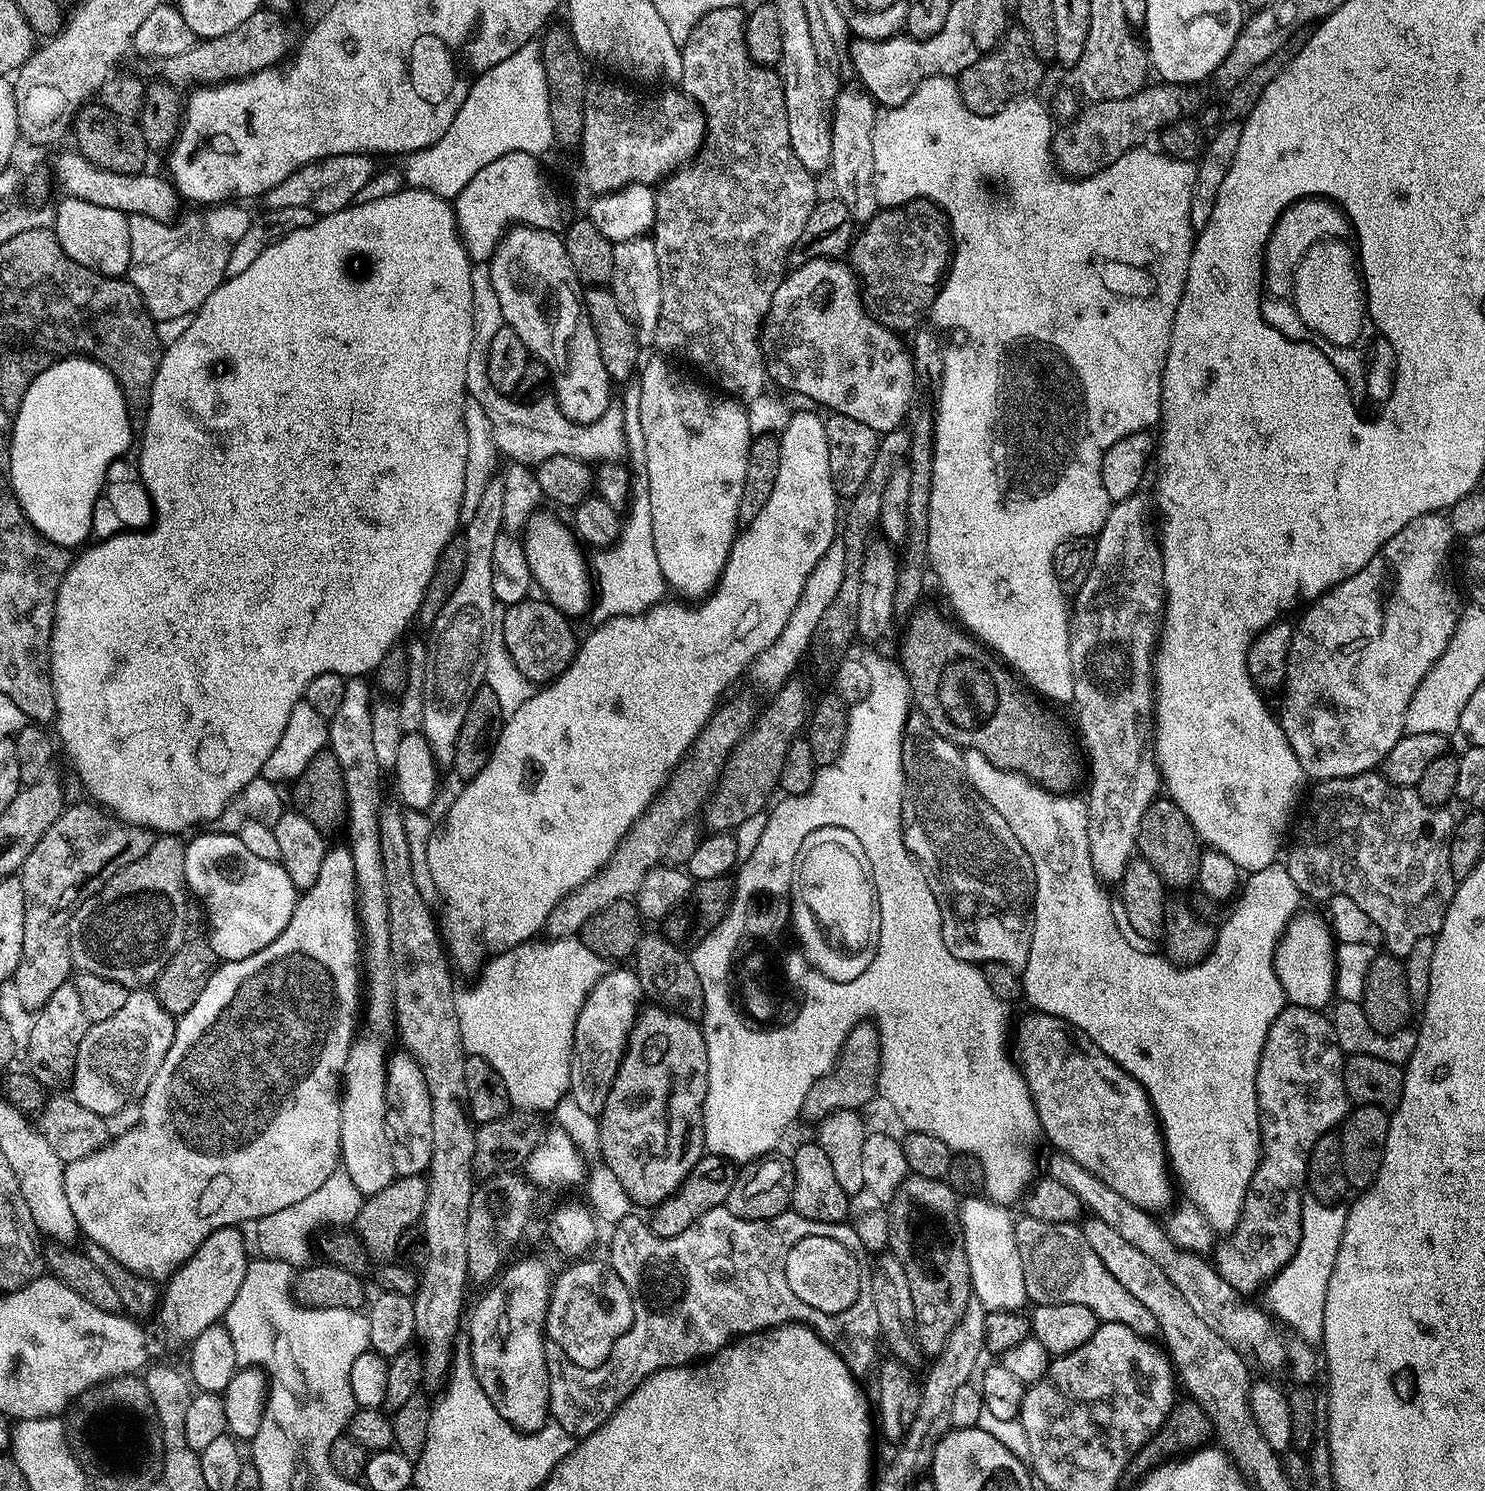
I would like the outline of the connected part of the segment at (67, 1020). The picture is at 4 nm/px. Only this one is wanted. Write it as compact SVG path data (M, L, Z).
M69 982L58 986L58 990L50 994L46 1006L42 1006L31 1020L32 1025L28 1028L26 1071L43 1084L45 1089L59 1089L56 1088L59 1084L67 1085L72 1079L78 1046L89 1026L86 1014L82 1014L82 1005L75 983Z

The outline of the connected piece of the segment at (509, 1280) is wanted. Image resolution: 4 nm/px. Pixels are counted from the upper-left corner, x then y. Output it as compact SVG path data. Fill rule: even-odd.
M536 1256L529 1260L520 1260L512 1266L510 1264L487 1289L489 1292L477 1302L476 1309L472 1312L470 1343L476 1377L482 1390L486 1390L486 1398L494 1406L494 1410L498 1410L498 1414L502 1414L502 1418L506 1418L506 1422L510 1422L518 1432L536 1432L550 1420L548 1399L552 1393L552 1385L544 1357L544 1342L553 1279L554 1272Z

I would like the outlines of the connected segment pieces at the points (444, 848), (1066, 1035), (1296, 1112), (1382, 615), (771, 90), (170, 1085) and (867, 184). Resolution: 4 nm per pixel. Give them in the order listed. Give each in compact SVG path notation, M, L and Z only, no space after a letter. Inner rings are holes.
M793 411L789 425L779 433L780 461L778 462L778 478L774 478L774 491L766 506L758 510L758 518L750 522L732 542L732 549L720 581L715 588L699 602L685 602L680 598L665 598L652 608L648 608L639 616L613 616L605 620L588 637L579 641L576 656L561 676L557 676L547 686L533 691L532 696L512 716L503 721L500 736L492 747L486 766L473 780L463 785L464 789L456 796L456 801L448 808L444 821L437 823L432 829L432 837L426 846L426 862L430 866L430 878L434 878L437 897L444 899L444 920L442 916L442 932L446 937L447 947L458 963L464 963L468 956L480 956L483 952L495 954L504 952L519 944L529 943L545 931L545 924L550 918L554 906L566 898L578 886L582 886L590 878L594 878L606 866L606 862L616 852L624 835L631 830L632 823L637 820L650 805L665 784L668 783L672 769L678 767L680 761L687 756L696 735L708 724L708 720L716 713L725 699L728 687L751 669L753 662L782 634L790 614L794 614L794 606L802 598L802 590L822 554L830 550L831 544L838 539L838 518L836 522L836 500L838 493L830 474L830 450L826 450L825 417L815 416L812 412Z
M1032 1010L1029 1013L1014 1028L1014 1060L1028 1084L1046 1140L1048 1136L1049 1142L1056 1147L1053 1149L1074 1158L1074 1162L1090 1170L1090 1174L1102 1178L1110 1190L1118 1190L1122 1198L1145 1210L1167 1209L1173 1203L1174 1180L1170 1175L1168 1153L1164 1150L1164 1133L1147 1090L1109 1056L1081 1039L1068 1021L1045 1012Z
M1289 1003L1272 1019L1256 1075L1262 1145L1260 1164L1248 1187L1244 1211L1240 1214L1235 1230L1227 1238L1221 1239L1224 1241L1221 1244L1219 1241L1214 1248L1216 1271L1241 1294L1259 1293L1280 1269L1286 1267L1298 1250L1310 1150L1314 1150L1314 1142L1318 1142L1320 1136L1343 1124L1350 1111L1350 1101L1344 1085L1345 1059L1346 1054L1334 1034L1332 1021L1323 1011Z
M1427 512L1414 518L1414 522L1406 522L1406 526L1402 526L1402 530L1398 530L1398 534L1390 538L1390 542L1381 546L1378 554L1374 554L1374 558L1370 558L1370 562L1366 562L1362 570L1358 570L1358 574L1346 578L1340 584L1335 584L1328 592L1323 592L1316 601L1303 609L1304 617L1298 622L1295 621L1292 645L1288 655L1288 679L1282 685L1284 705L1281 706L1280 712L1278 711L1278 719L1290 742L1290 750L1294 750L1305 777L1312 779L1313 776L1313 781L1319 782L1373 771L1377 766L1383 765L1386 754L1390 754L1390 750L1394 750L1401 736L1405 735L1406 710L1414 698L1414 692L1418 690L1422 678L1426 678L1434 662L1438 662L1438 658L1442 658L1442 654L1448 649L1450 638L1455 634L1460 621L1462 611L1460 592L1456 589L1451 574L1448 573L1448 559L1452 556L1452 540L1454 541L1452 521L1447 515Z
M737 6L710 10L696 23L690 38L682 45L682 78L678 81L679 87L688 96L691 92L696 92L696 97L700 96L700 101L708 100L708 96L704 96L704 92L720 92L720 96L712 96L712 104L700 105L704 111L706 131L704 144L696 153L696 159L683 170L673 172L655 189L656 217L650 229L650 239L654 242L654 250L658 254L658 270L662 286L662 310L658 314L658 326L654 337L655 351L665 357L675 358L677 361L685 360L686 363L701 368L702 371L708 372L709 378L717 384L715 387L721 393L741 402L749 402L764 394L766 392L764 384L769 383L768 368L764 365L764 350L760 346L760 330L764 317L770 310L770 302L774 302L774 290L778 290L778 286L784 280L786 269L789 267L788 255L800 241L802 230L806 227L806 218L810 218L810 214L814 210L818 193L816 193L817 177L808 172L806 166L802 166L802 162L798 162L798 154L794 154L794 150L790 146L786 102L782 99L779 75L771 67L761 66L754 60L748 64L748 92L752 92L752 100L748 100L748 104L728 104L728 100L732 100L732 96L724 96L724 92L732 92L732 76L740 76L740 56L744 56L744 53L748 51L746 12L742 8ZM756 88L760 88L760 96L764 96L764 100L760 100L760 104L756 104Z
M347 846L329 847L328 853L322 858L322 871L318 874L318 882L314 882L314 886L303 889L302 895L296 901L296 909L290 918L290 922L286 922L286 930L282 930L282 934L278 934L278 938L274 938L274 942L270 942L270 946L266 946L262 950L258 950L258 954L250 954L250 958L242 958L241 960L229 960L221 963L219 967L213 971L212 977L206 982L206 986L202 990L202 994L198 994L198 998L194 1002L194 1006L190 1006L190 1010L186 1010L183 1016L179 1017L176 1022L176 1033L174 1034L174 1042L170 1046L170 1050L166 1054L166 1058L162 1062L162 1066L158 1070L158 1074L154 1074L154 1078L150 1082L150 1086L146 1090L146 1094L142 1097L140 1104L140 1127L130 1130L126 1134L115 1137L99 1152L91 1152L84 1160L75 1160L66 1165L64 1170L64 1185L66 1186L66 1198L70 1202L70 1210L74 1210L74 1218L78 1222L81 1233L87 1237L91 1243L102 1246L102 1250L106 1250L110 1254L114 1254L114 1258L118 1258L118 1262L122 1266L126 1266L126 1270L134 1270L134 1274L144 1276L145 1279L153 1282L167 1281L169 1276L174 1275L179 1268L183 1268L185 1262L196 1253L198 1246L202 1246L202 1242L206 1242L206 1238L210 1238L210 1234L215 1228L231 1228L233 1226L244 1226L247 1220L257 1222L263 1216L275 1214L278 1210L284 1210L288 1206L293 1206L302 1198L309 1197L314 1190L322 1186L330 1175L341 1167L340 1159L340 1097L342 1095L342 1077L346 1060L352 1049L354 1037L357 1035L356 1015L362 1012L362 933L360 931L360 922L356 915L356 879L354 878L354 858L352 851Z
M841 87L830 108L832 118L832 162L830 177L836 183L835 195L850 210L853 221L867 222L881 207L874 190L874 142L872 131L876 125L878 105L863 87Z

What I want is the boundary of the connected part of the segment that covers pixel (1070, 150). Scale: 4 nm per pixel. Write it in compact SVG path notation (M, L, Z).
M1152 82L1126 98L1097 100L1089 103L1089 108L1081 107L1074 118L1064 124L1065 128L1051 137L1052 158L1057 169L1068 178L1098 174L1106 166L1118 162L1118 158L1122 158L1131 148L1141 147L1152 135L1153 139L1169 124L1191 117L1191 112L1198 111L1204 104L1200 90L1190 84Z

